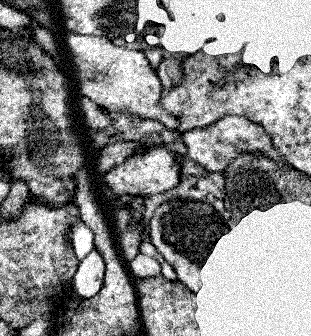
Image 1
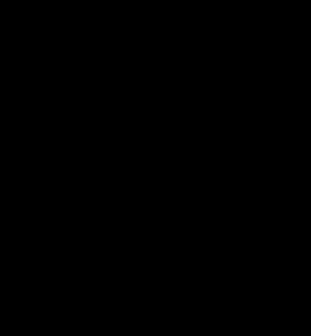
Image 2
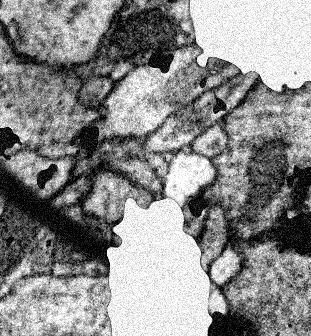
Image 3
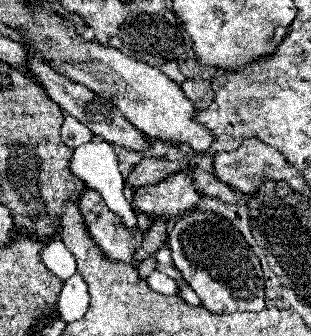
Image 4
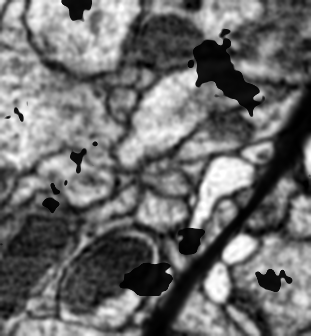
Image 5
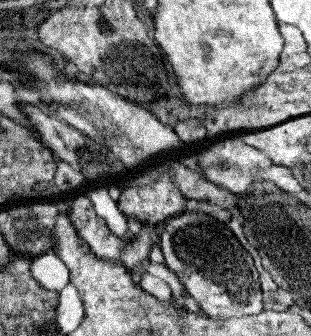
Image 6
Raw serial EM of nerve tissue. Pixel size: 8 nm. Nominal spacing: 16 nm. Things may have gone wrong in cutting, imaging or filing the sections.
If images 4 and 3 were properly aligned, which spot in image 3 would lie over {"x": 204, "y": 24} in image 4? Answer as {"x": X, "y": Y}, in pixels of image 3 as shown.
{"x": 90, "y": 22}

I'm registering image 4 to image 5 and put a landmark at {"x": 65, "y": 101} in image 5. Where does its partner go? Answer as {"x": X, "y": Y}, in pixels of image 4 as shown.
{"x": 254, "y": 94}

